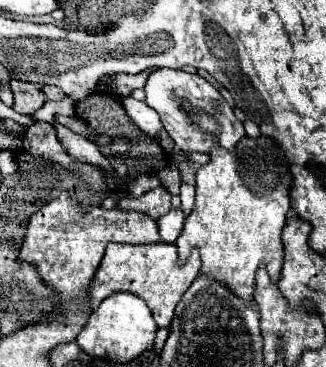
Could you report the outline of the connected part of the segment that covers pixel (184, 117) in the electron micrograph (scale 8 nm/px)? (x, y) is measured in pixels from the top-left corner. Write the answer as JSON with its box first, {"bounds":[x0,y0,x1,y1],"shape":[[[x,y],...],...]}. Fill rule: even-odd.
{"bounds":[144,68,244,152],"shape":[[[156,68],[144,86],[144,102],[154,108],[164,124],[164,130],[176,142],[182,152],[208,152],[220,142],[222,148],[234,150],[236,142],[244,136],[242,122],[234,116],[230,104],[222,98],[216,86],[212,86],[200,74],[188,74],[184,70]]]}

